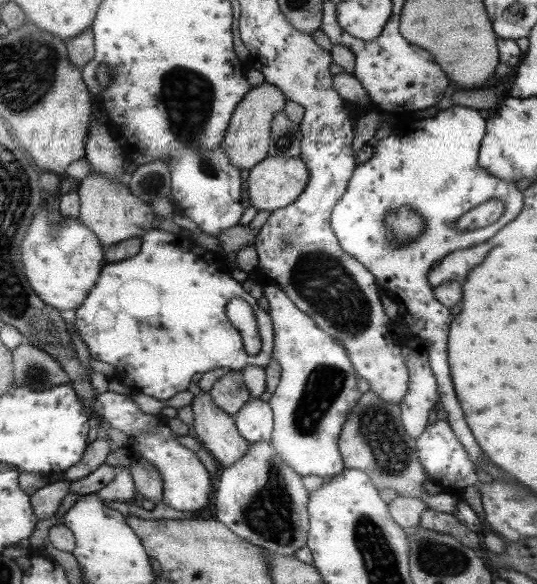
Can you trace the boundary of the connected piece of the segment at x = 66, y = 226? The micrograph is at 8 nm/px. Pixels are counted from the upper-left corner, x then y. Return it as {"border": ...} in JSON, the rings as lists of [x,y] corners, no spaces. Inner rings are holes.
{"border":[[[59,210],[37,212],[29,236],[25,236],[24,272],[40,300],[53,308],[77,310],[84,305],[93,287],[99,282],[103,264],[103,248],[96,233],[79,218],[66,217]]]}

